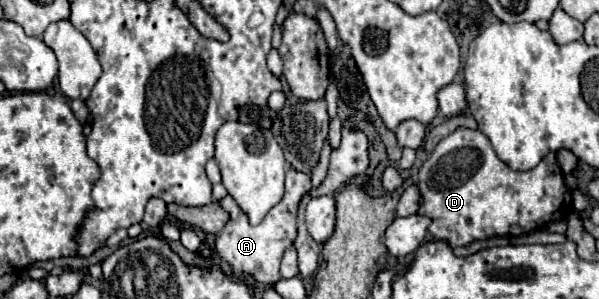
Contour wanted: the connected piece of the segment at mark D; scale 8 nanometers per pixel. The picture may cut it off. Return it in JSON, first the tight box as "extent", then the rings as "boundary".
{"extent":[416,128,574,248],"boundary":[[[458,128],[440,140],[422,164],[416,186],[422,196],[418,214],[432,220],[428,228],[432,240],[442,240],[450,248],[470,246],[474,240],[490,240],[492,236],[530,234],[554,220],[564,220],[568,210],[574,210],[572,192],[566,188],[552,152],[536,168],[516,172],[496,156],[480,130],[468,128]]]}

